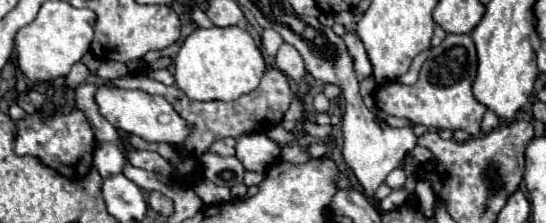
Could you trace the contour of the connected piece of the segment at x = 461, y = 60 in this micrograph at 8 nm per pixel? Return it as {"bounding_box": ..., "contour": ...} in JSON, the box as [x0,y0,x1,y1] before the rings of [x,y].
{"bounding_box":[374,35,486,137],"contour":[[[446,35],[446,39],[432,49],[432,55],[420,67],[420,77],[414,85],[378,85],[374,91],[376,105],[394,117],[424,125],[428,129],[462,129],[476,137],[480,133],[480,121],[486,111],[472,95],[472,81],[476,77],[476,47],[470,35]]]}

